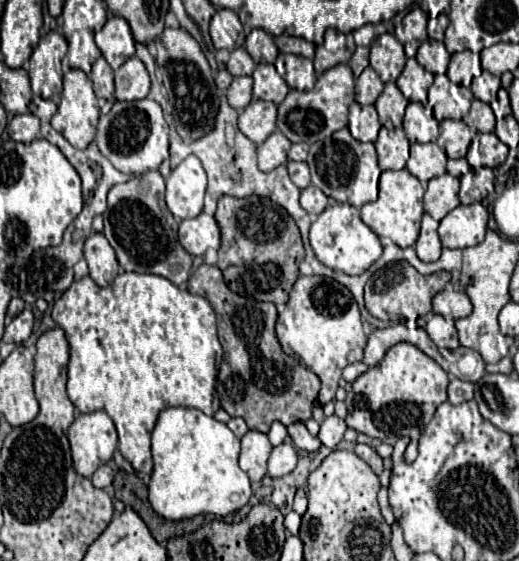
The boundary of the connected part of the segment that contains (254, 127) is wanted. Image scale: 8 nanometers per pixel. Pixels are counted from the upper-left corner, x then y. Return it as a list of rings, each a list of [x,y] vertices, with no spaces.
[[[252,100],[240,112],[238,128],[254,144],[262,144],[276,130],[276,106],[264,100]]]

